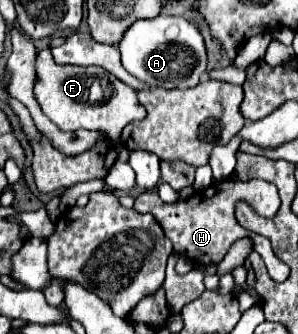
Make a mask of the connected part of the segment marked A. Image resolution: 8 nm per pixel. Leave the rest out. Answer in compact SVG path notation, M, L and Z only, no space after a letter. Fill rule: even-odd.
M157 16L153 20L137 20L119 42L123 68L137 76L141 82L173 90L193 88L201 82L207 70L207 48L205 40L195 24L181 16Z

